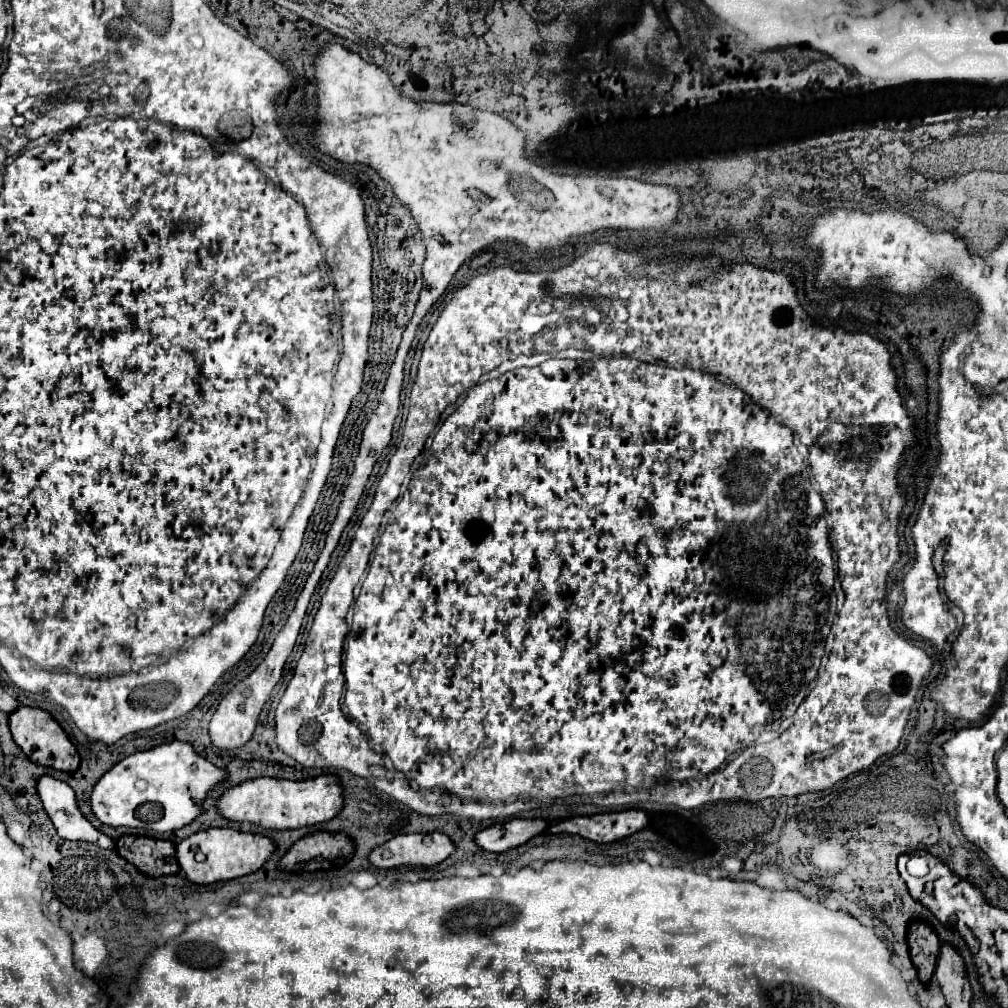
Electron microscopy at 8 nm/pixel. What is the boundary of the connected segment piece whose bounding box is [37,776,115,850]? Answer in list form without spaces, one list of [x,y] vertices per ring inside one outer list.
[[[43,776],[39,778],[37,794],[61,838],[95,842],[105,850],[115,850],[115,842],[107,834],[95,830],[91,822],[83,816],[83,812],[77,806],[75,792],[71,792],[71,788],[67,788],[65,782],[55,780],[51,776]]]

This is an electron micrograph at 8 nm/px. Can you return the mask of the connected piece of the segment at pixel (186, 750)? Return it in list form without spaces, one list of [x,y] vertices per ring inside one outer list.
[[[167,742],[151,750],[131,754],[115,764],[91,794],[95,816],[107,826],[147,828],[155,832],[171,832],[191,824],[203,814],[203,802],[209,792],[227,778],[227,770],[201,758],[187,742]]]

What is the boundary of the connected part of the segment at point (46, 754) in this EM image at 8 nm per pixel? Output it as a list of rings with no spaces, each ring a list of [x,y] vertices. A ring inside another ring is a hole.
[[[17,708],[9,716],[9,726],[11,726],[11,734],[13,734],[15,742],[19,744],[19,748],[25,752],[25,756],[31,762],[49,766],[49,768],[55,768],[61,772],[75,772],[79,768],[81,758],[79,758],[75,746],[63,732],[63,728],[51,718],[49,712],[39,710],[39,708]]]

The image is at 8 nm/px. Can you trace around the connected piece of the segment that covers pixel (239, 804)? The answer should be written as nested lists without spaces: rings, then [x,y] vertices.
[[[323,774],[317,778],[293,782],[275,778],[255,778],[229,788],[217,802],[217,808],[227,820],[257,824],[267,830],[289,830],[327,822],[343,810],[343,790],[341,780],[333,774]]]

